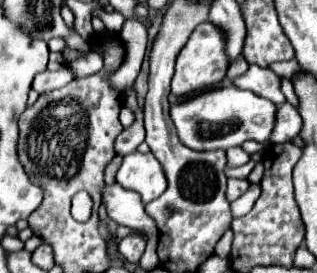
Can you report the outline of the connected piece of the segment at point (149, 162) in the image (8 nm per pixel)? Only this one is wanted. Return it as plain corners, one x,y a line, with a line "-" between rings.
132,152
124,156
124,162
116,174
116,182
126,190
138,192
144,204
158,198
166,190
164,170
152,152

